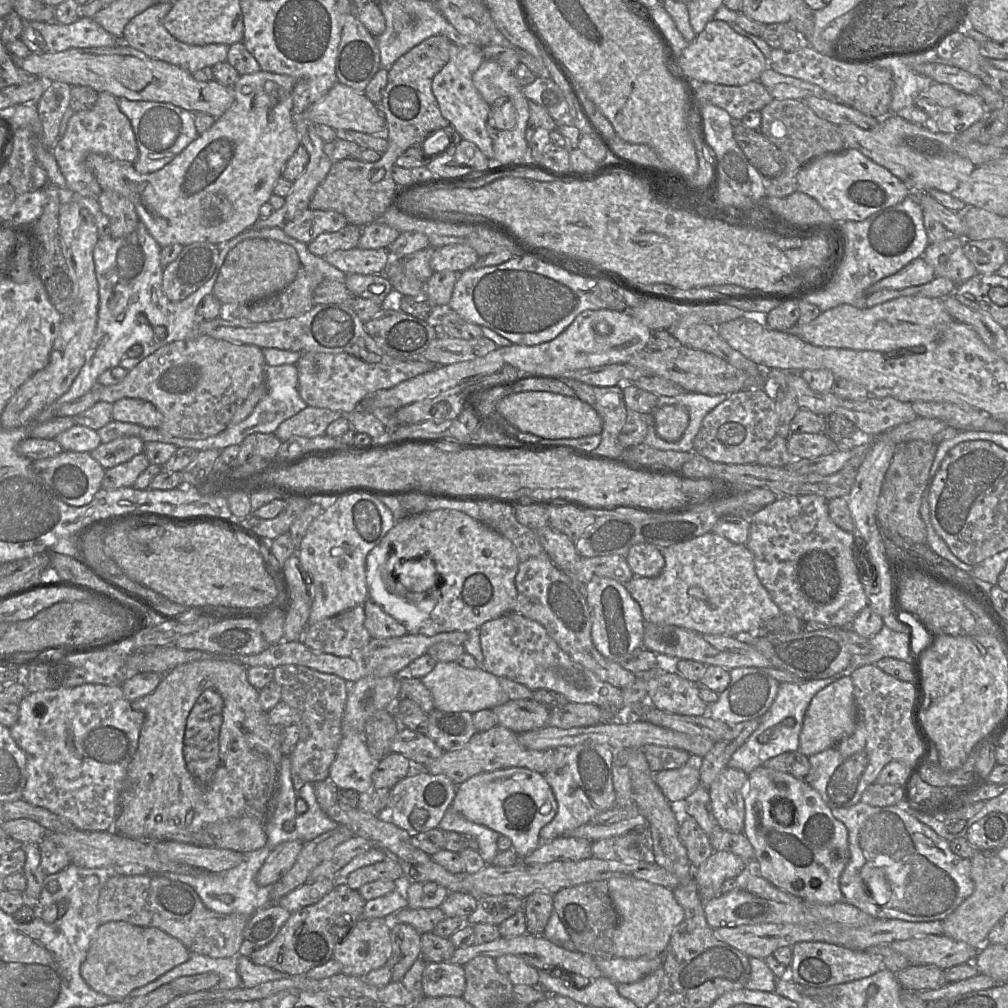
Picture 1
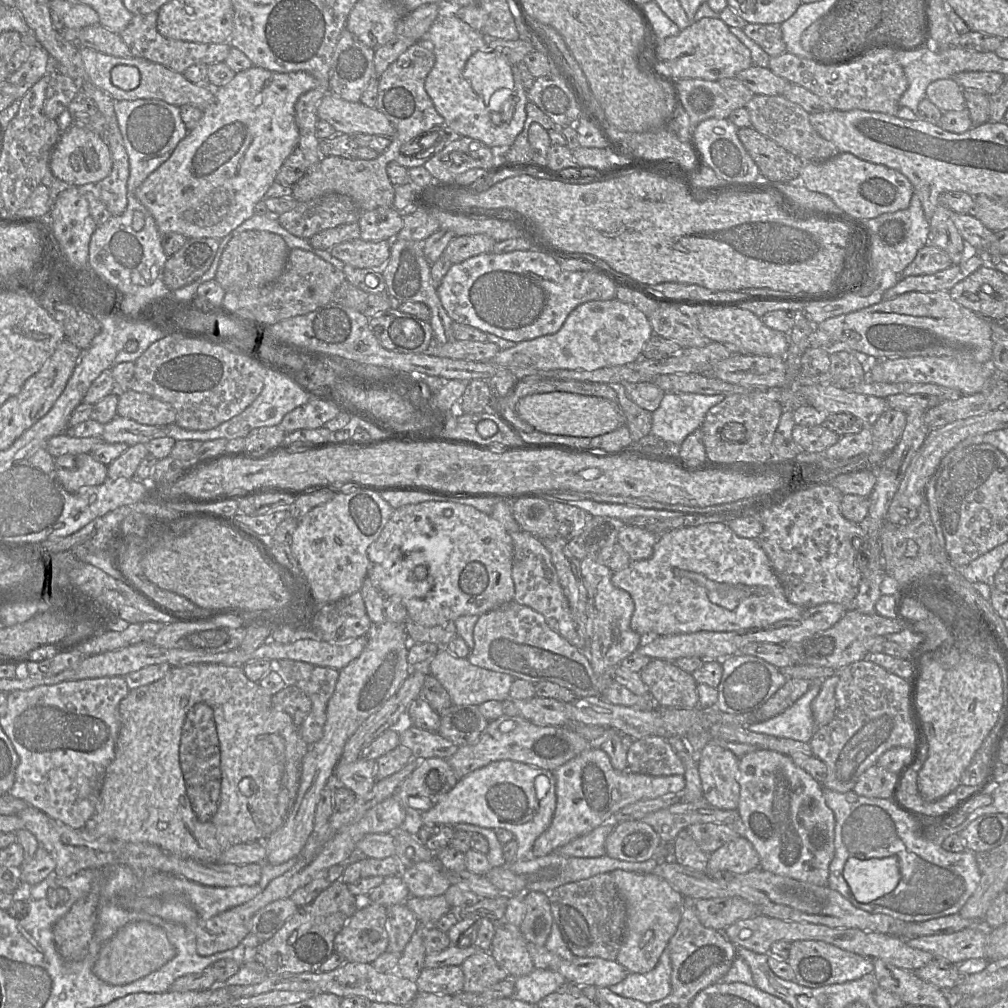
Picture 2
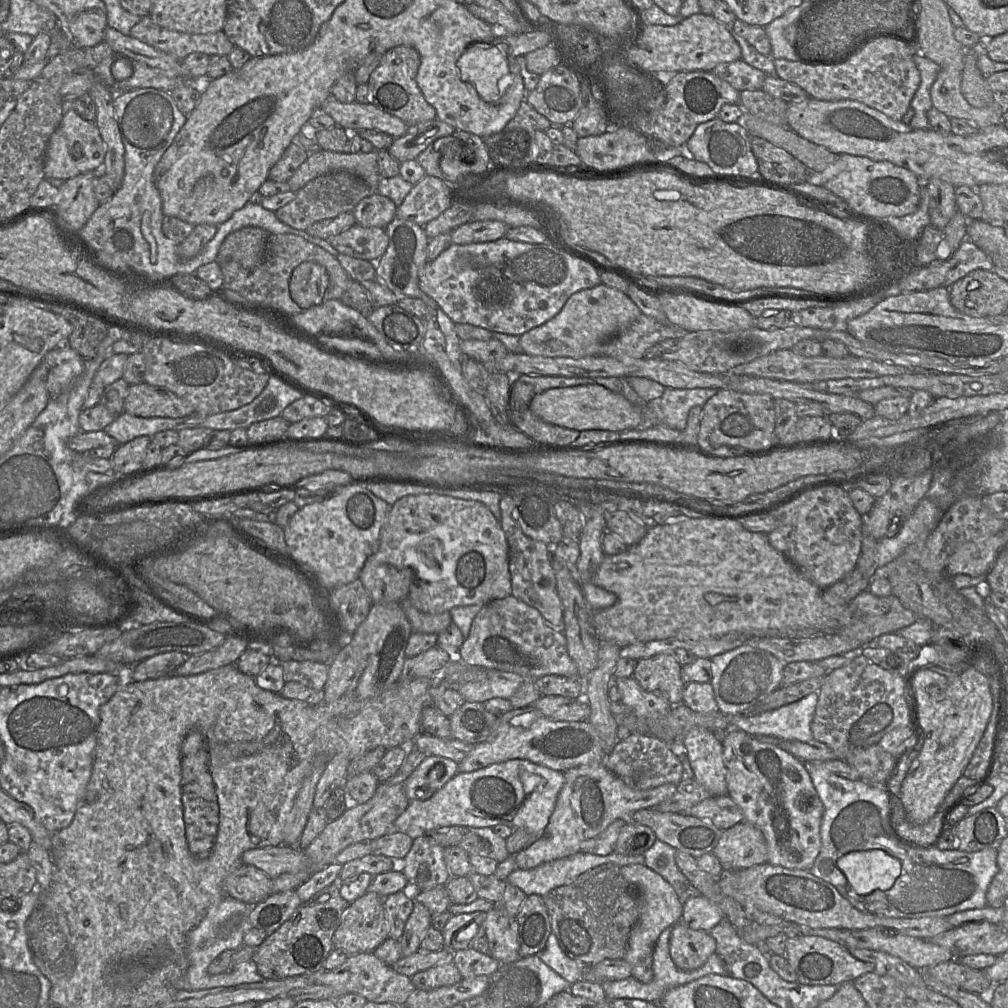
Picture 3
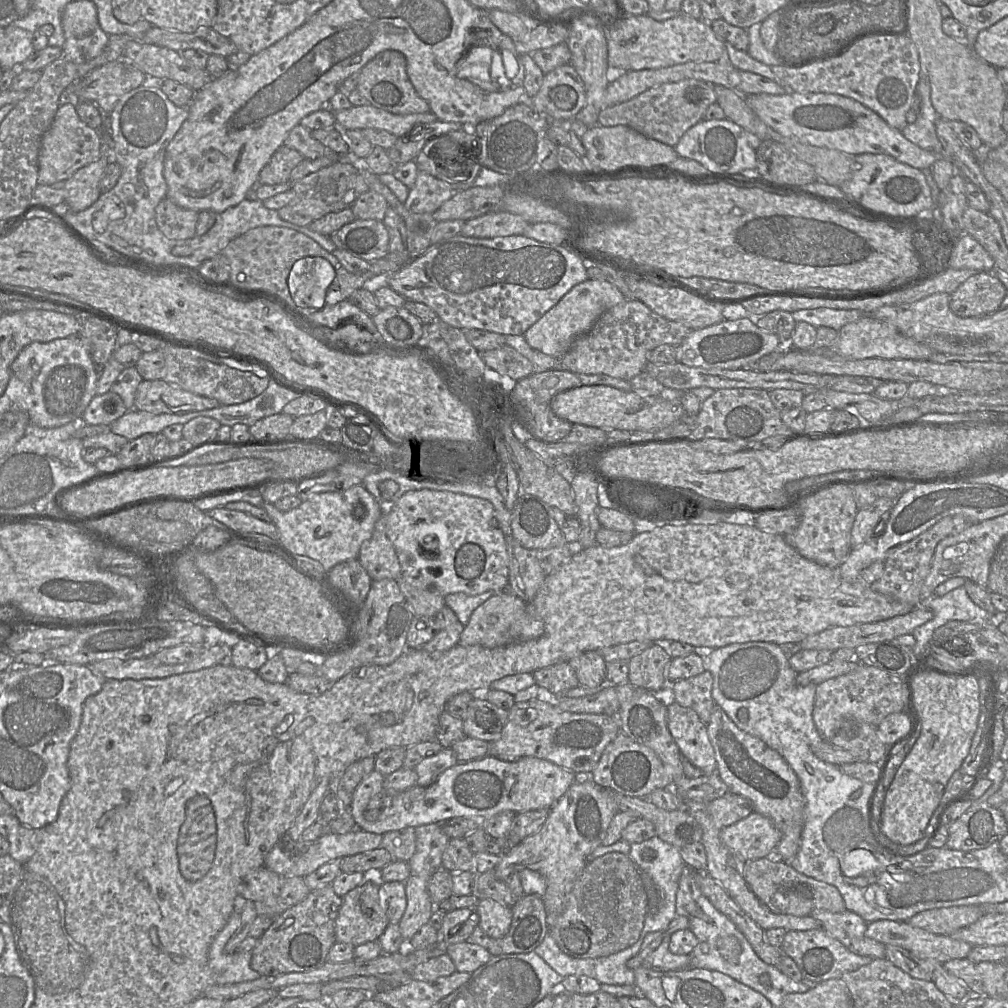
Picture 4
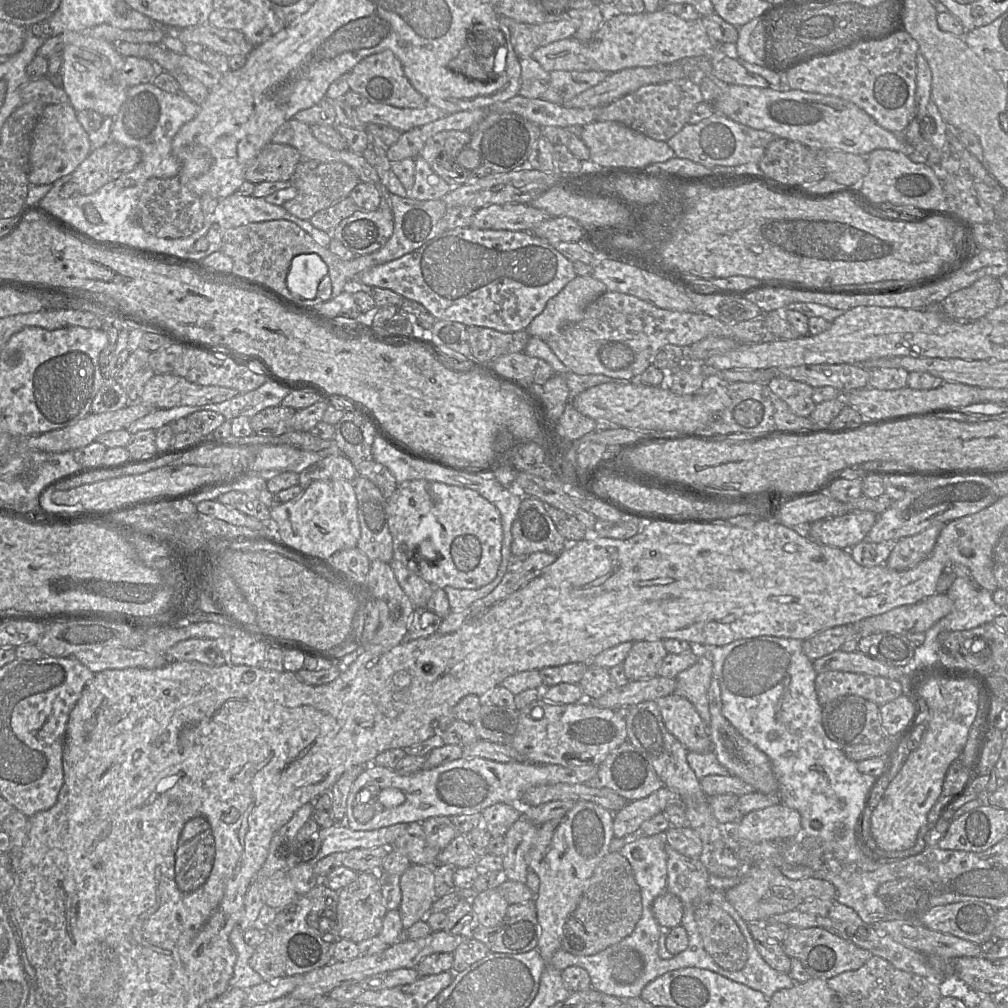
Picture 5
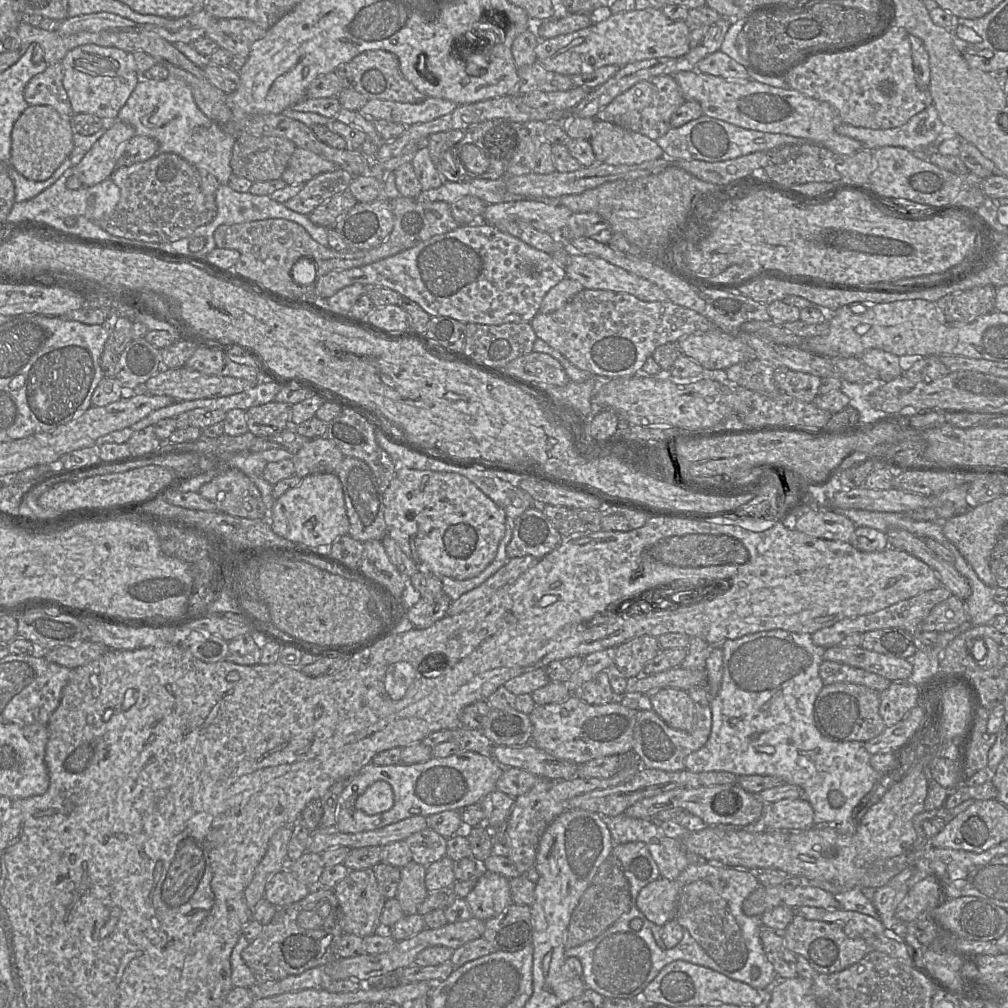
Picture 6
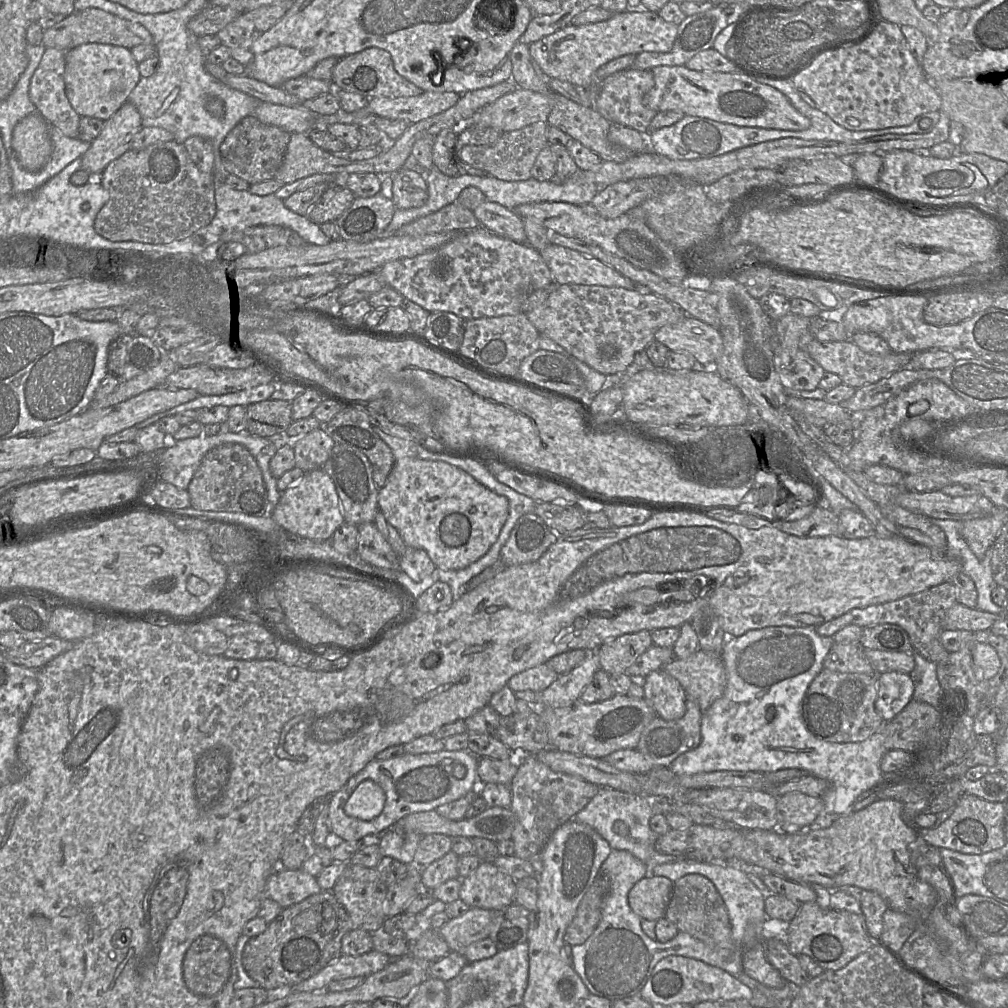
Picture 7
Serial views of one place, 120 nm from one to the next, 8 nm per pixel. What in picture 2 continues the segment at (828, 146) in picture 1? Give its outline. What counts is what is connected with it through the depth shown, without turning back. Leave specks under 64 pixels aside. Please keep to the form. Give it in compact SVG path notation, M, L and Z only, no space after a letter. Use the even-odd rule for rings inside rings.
M755 94L745 108L750 115L751 127L804 162L825 161L840 153L832 142L824 139L813 128L809 121L810 114L783 95Z

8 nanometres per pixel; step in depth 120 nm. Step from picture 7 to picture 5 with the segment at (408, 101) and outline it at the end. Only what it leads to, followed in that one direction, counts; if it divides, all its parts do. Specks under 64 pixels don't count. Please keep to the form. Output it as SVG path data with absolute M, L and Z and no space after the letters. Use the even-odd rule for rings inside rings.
M367 102L355 108L358 119L365 124L380 124L407 132L418 126L441 119L447 113L437 106L426 104L423 108L397 108Z

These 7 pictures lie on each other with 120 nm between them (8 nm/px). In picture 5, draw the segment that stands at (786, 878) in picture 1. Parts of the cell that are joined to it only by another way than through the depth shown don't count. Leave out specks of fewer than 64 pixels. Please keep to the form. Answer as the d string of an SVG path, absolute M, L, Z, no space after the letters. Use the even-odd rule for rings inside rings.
M713 677L708 689L710 723L708 731L712 740L712 750L721 765L729 772L763 794L778 794L778 781L773 773L769 757L745 739L722 714L721 689L718 680Z

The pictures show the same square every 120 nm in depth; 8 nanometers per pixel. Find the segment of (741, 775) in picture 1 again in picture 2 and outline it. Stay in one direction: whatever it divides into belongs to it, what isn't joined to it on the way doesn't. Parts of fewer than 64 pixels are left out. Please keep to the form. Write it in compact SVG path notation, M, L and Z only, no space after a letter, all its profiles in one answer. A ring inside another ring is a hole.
M716 743L707 744L697 755L703 796L714 807L722 810L737 810L740 798L739 758Z

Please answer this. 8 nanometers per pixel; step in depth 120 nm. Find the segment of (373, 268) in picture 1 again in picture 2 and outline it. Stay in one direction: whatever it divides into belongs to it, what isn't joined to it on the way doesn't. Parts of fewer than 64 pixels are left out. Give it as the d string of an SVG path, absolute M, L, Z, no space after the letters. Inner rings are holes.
M358 238L334 245L328 251L344 264L356 268L384 268L390 257L391 241L365 241Z

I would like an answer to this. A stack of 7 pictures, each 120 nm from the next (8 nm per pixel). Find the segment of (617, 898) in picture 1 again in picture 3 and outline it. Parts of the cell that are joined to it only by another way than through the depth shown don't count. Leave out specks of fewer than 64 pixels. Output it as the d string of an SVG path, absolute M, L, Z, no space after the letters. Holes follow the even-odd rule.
M645 864L623 866L620 867L620 872L640 891L639 918L630 933L623 959L630 965L632 977L642 983L650 983L654 978L653 951L656 942L663 930L680 922L684 902L682 903L668 881Z

